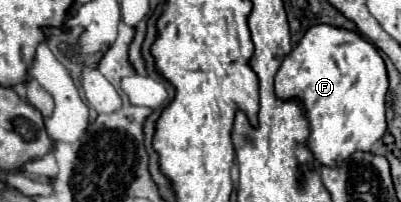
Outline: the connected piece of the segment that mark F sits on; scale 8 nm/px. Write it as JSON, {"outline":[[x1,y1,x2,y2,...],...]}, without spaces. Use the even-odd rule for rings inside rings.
{"outline":[[319,24,309,28,301,42,283,60,275,76,275,94,279,100,299,100,303,116,309,122,305,146,311,150,311,168,337,168,353,152,369,152,385,134,385,62,377,48,363,36]]}

